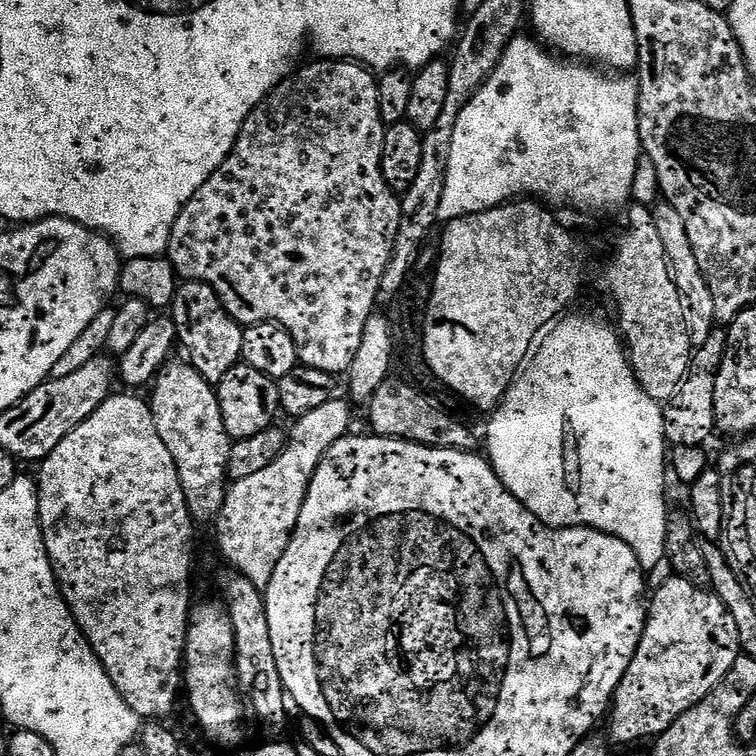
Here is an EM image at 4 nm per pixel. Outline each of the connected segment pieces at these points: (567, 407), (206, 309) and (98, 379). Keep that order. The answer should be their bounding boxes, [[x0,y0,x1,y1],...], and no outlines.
[[486,316,670,570],[170,280,244,386],[3,359,113,461]]

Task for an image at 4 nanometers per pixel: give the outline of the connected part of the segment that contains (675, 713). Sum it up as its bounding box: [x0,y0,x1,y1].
[606,574,742,745]

